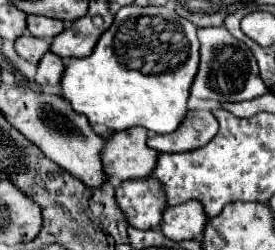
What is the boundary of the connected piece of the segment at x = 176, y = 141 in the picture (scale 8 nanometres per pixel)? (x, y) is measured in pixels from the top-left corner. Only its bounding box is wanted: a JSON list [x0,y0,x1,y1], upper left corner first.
[147,111,217,153]

